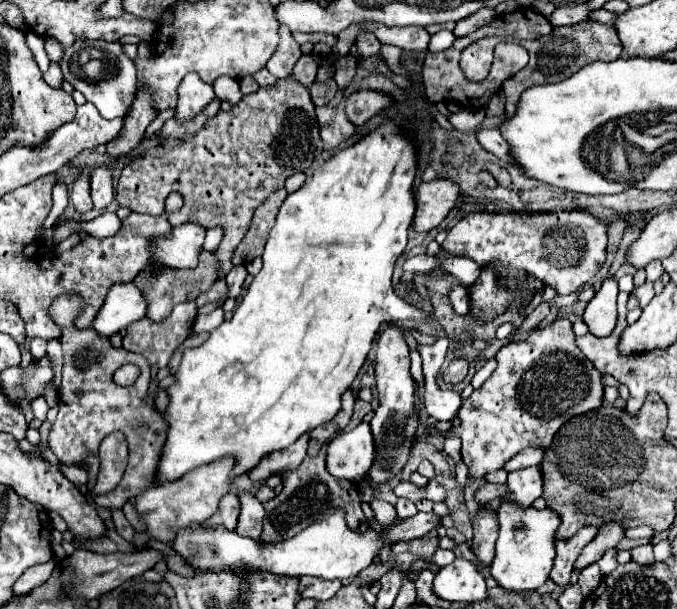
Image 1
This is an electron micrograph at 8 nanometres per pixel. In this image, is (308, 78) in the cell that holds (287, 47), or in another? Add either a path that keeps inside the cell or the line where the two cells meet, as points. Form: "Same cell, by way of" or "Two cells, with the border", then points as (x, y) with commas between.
Two cells, with the border (289, 77), (291, 71), (293, 70), (293, 67), (299, 60), (299, 57), (303, 55)

